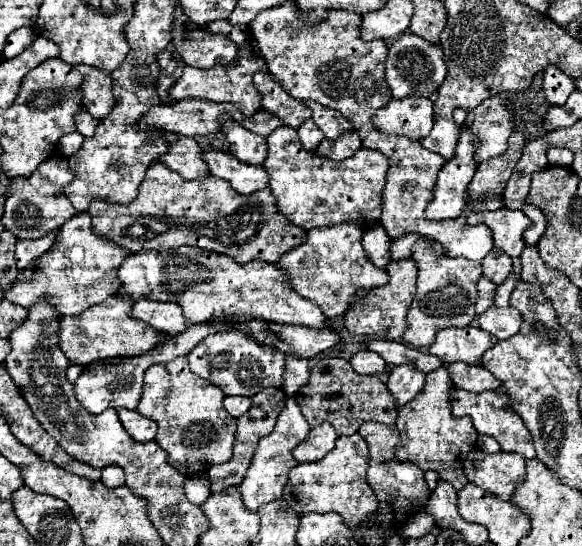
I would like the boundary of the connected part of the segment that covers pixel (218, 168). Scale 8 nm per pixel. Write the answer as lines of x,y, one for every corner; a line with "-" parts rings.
207,149
201,153
201,157
205,159
211,175
229,181
229,185
241,195
255,193
269,185
269,175
263,167
245,165
231,153

